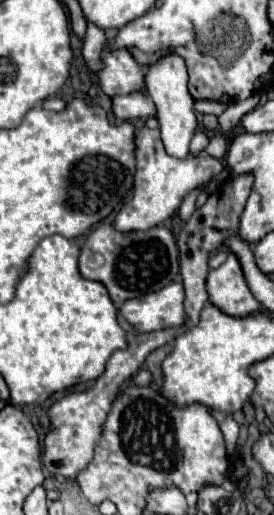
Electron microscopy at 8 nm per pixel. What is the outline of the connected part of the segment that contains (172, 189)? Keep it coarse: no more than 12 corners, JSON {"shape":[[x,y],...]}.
{"shape":[[159,130],[135,136],[133,198],[113,222],[149,230],[193,188],[221,174],[201,152],[169,156]]}

